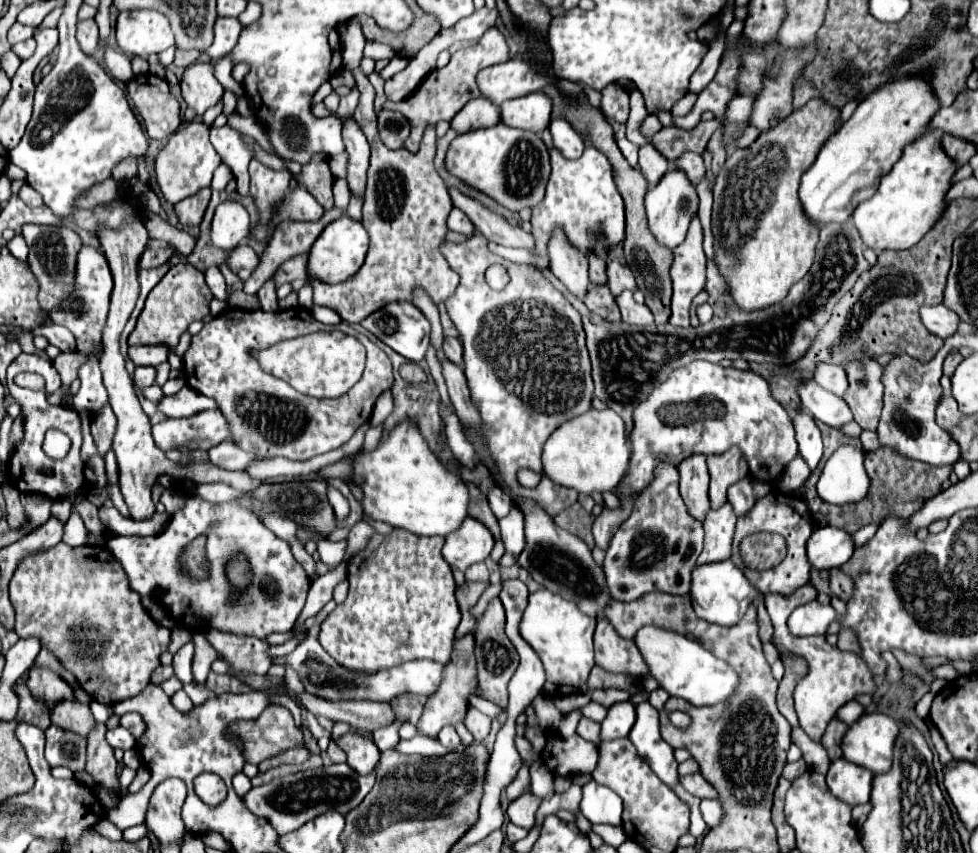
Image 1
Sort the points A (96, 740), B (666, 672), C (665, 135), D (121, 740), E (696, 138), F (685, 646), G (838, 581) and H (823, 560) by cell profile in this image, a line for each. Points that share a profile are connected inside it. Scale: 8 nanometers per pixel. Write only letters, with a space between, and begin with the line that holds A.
A
B F
C E
D
G
H

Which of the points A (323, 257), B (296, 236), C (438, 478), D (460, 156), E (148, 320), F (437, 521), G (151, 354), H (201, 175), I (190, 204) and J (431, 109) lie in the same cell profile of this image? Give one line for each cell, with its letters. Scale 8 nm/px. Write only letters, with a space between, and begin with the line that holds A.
A
B
C F
D
E
G
H
I
J

